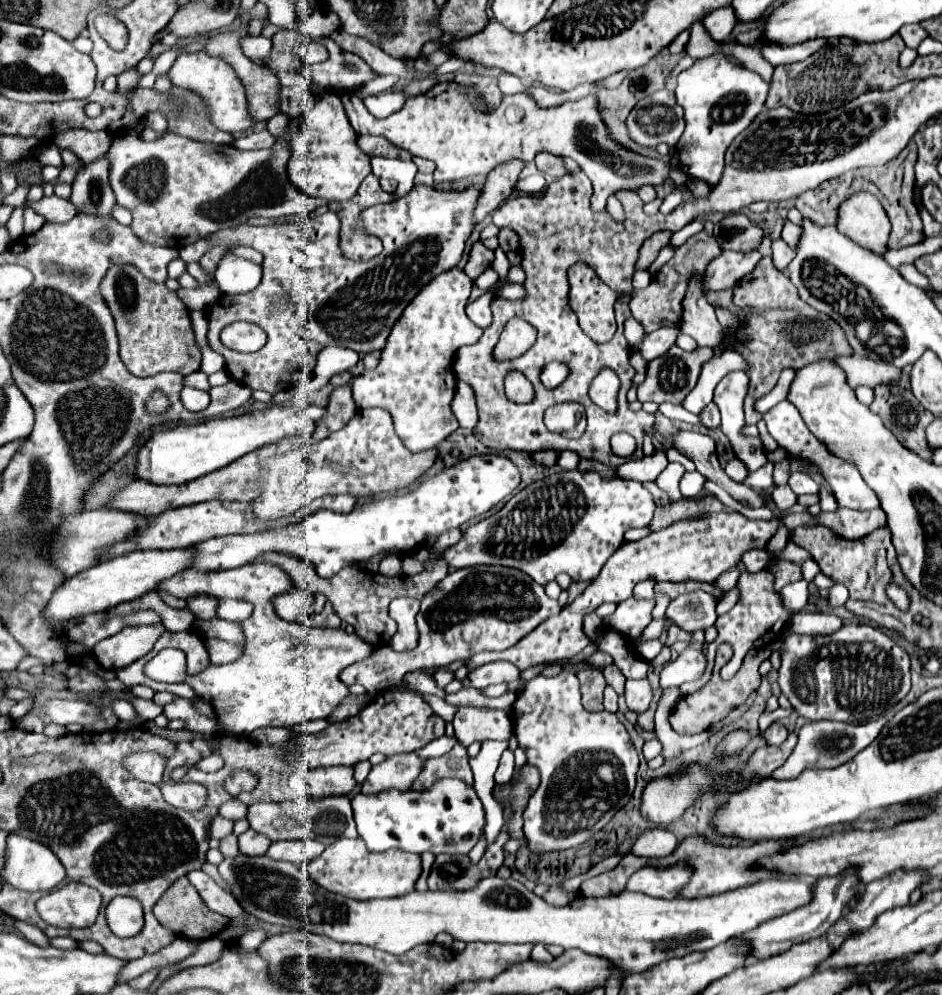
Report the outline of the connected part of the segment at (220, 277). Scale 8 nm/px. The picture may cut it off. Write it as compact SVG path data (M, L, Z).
M228 252L228 256L220 260L214 278L222 294L246 294L260 284L262 268L250 260L238 258Z

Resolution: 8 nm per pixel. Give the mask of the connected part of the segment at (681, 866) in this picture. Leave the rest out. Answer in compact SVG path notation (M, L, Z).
M676 862L668 868L644 866L630 876L626 890L642 892L656 898L678 898L680 890L692 878L692 866L688 862Z

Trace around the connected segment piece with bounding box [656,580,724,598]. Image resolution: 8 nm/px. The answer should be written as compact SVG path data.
M686 580L686 582L658 582L656 584L656 592L666 592L670 598L676 598L678 594L686 594L692 590L708 590L716 596L722 596L724 592L720 592L720 588L706 584L706 582L694 582L694 580Z

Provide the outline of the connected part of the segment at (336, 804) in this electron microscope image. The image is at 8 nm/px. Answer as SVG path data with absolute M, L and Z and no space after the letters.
M348 796L328 798L298 798L294 802L260 802L248 808L248 820L252 830L268 836L272 842L278 840L320 840L324 846L340 838L356 838L356 824L352 818L352 806Z

